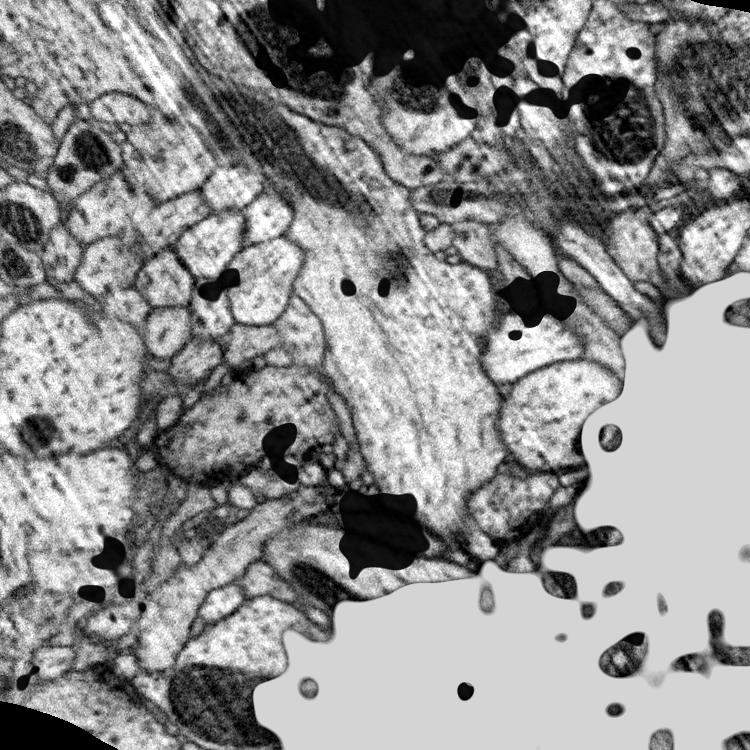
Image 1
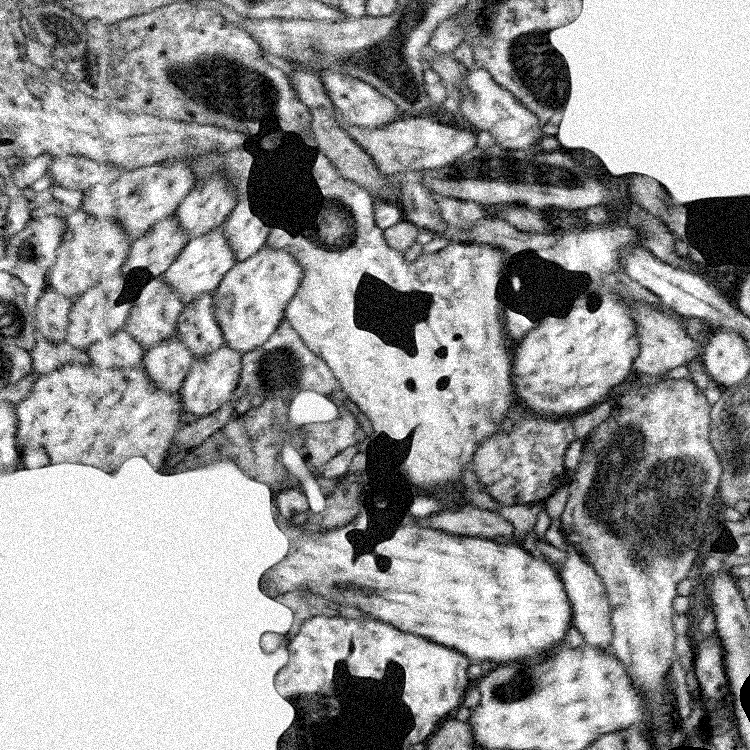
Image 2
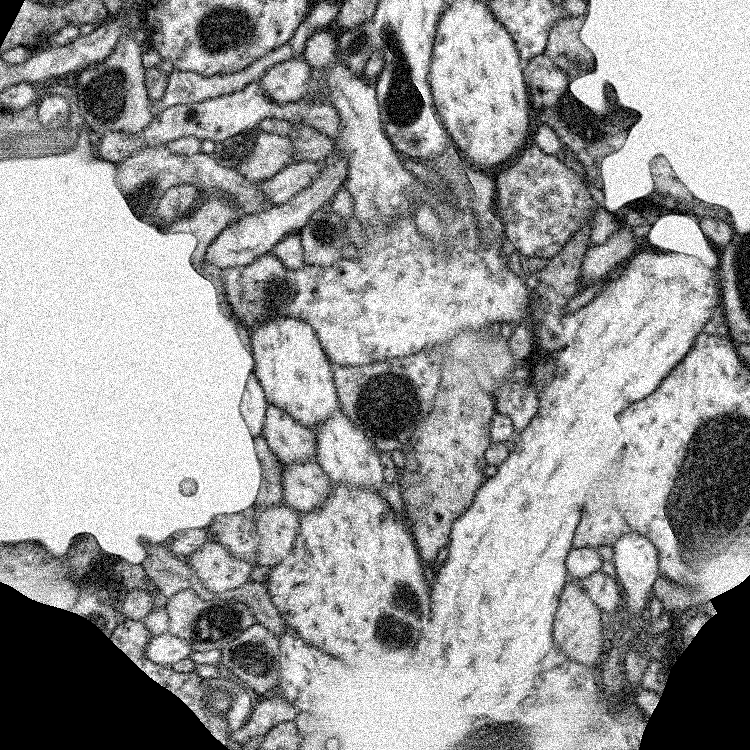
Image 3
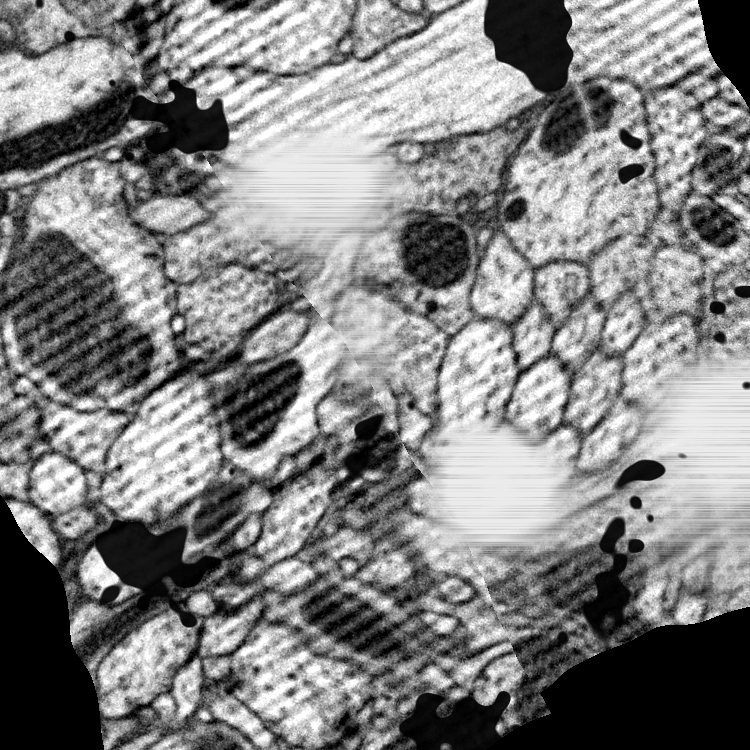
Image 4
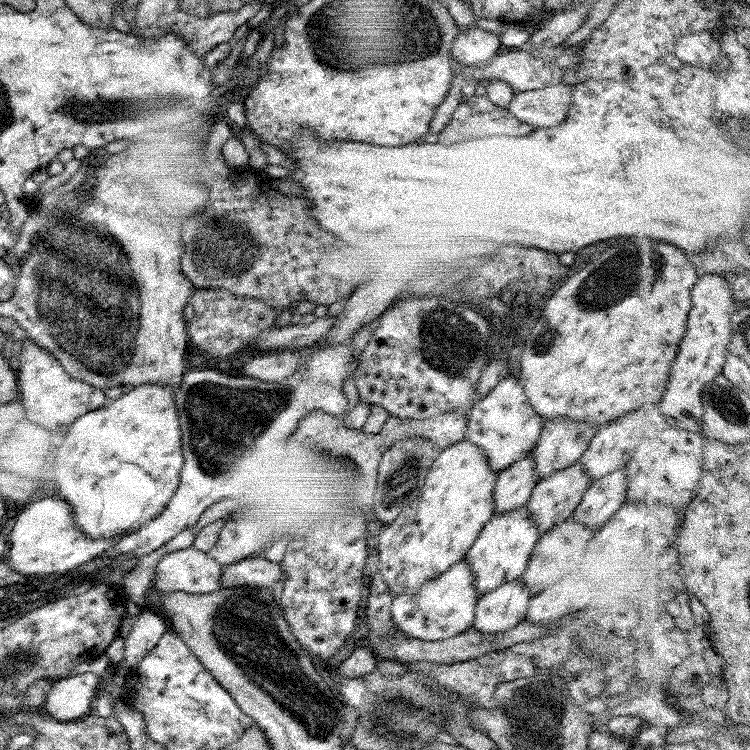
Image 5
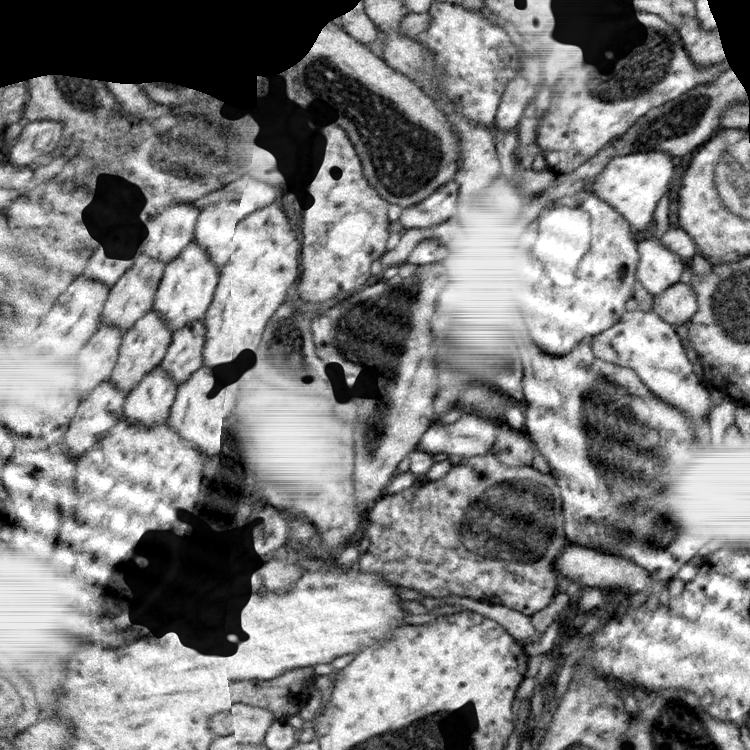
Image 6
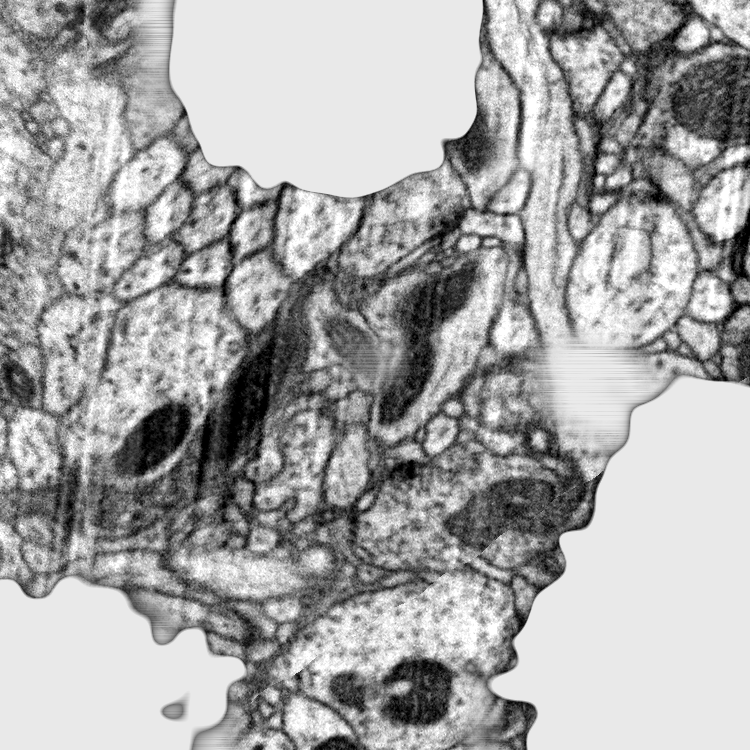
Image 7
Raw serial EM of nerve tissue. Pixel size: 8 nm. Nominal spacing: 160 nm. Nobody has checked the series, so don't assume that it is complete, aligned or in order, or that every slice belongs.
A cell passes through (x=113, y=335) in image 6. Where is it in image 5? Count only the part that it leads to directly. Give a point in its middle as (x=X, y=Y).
(x=602, y=496)

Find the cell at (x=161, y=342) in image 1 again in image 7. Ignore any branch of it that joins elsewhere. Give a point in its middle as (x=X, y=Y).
(x=210, y=268)

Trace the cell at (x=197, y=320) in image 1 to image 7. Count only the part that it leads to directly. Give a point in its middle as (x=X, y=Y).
(x=254, y=230)

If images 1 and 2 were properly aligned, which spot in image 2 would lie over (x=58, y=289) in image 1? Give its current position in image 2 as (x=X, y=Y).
(x=47, y=367)

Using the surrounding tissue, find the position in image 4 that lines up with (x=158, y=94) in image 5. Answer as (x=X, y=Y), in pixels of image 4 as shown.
(x=87, y=116)

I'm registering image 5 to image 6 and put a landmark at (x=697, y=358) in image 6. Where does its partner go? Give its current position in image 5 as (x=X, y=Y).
(x=8, y=367)

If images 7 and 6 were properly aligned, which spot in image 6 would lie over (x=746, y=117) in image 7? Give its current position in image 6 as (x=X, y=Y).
(x=651, y=75)

